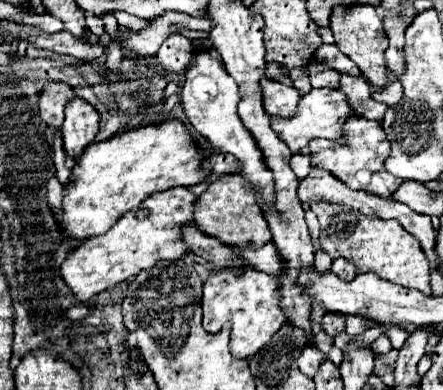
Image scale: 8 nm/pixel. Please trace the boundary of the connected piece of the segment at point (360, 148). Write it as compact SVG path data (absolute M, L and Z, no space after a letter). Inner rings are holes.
M351 115L343 125L343 141L345 143L322 138L313 139L308 144L311 163L331 171L337 179L341 179L351 189L363 189L367 193L373 193L385 199L391 197L391 193L395 193L403 181L395 179L395 175L391 175L383 167L383 159L387 159L387 153L391 151L391 147L381 127L381 121L369 121L365 117Z

